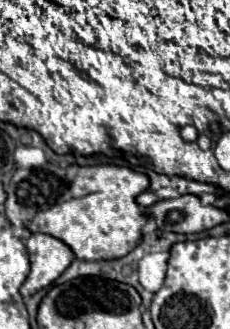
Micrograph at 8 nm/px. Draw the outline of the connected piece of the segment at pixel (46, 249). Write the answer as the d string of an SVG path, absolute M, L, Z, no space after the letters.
M44 233L32 235L26 241L26 249L30 255L30 273L20 287L22 297L30 297L54 283L74 259L74 253L66 243Z

